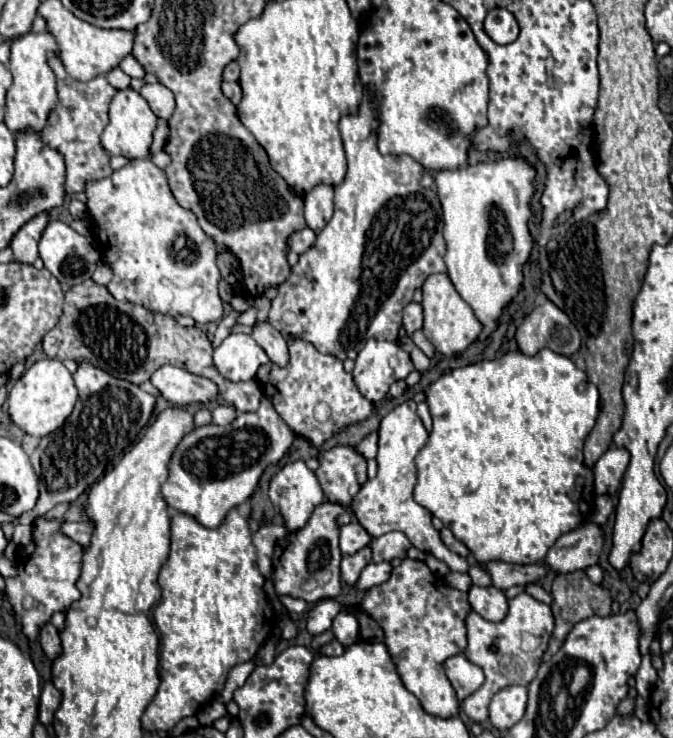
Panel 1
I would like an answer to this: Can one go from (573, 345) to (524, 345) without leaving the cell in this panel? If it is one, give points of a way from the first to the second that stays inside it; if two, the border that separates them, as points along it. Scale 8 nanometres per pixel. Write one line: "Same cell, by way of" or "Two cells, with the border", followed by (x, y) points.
Same cell, by way of (549, 340)

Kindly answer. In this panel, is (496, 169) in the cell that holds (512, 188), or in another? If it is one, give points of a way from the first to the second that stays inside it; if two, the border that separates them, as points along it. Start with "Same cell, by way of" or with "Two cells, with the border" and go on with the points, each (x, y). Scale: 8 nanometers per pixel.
Same cell, by way of (507, 189)

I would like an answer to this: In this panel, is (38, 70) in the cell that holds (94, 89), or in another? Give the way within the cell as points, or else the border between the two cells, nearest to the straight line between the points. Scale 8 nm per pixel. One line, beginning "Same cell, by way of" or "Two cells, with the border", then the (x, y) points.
Two cells, with the border (40, 133), (47, 125), (52, 109), (55, 109), (58, 104), (55, 73), (47, 64), (50, 55), (56, 55)

